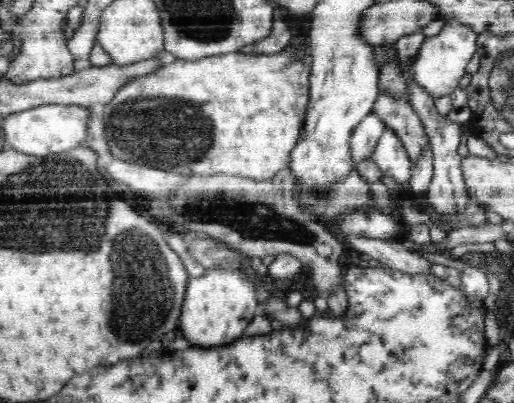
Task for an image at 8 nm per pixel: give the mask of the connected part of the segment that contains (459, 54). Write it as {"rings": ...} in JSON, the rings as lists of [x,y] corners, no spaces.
{"rings":[[[456,22],[445,23],[438,35],[426,37],[420,47],[414,64],[409,68],[414,82],[435,98],[450,95],[457,89],[460,79],[466,73],[466,66],[477,52],[477,38],[478,34],[469,25]]]}

